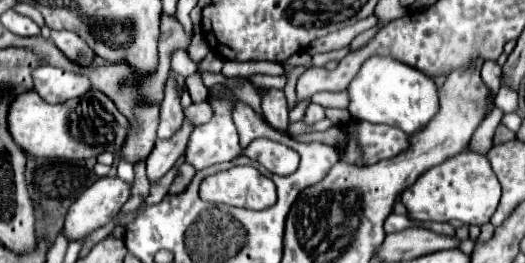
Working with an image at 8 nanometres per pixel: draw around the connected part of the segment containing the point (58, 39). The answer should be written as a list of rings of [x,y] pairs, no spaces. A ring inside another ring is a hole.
[[[52,31],[50,39],[54,41],[54,45],[72,61],[76,61],[78,65],[90,65],[94,59],[94,51],[72,31]]]

